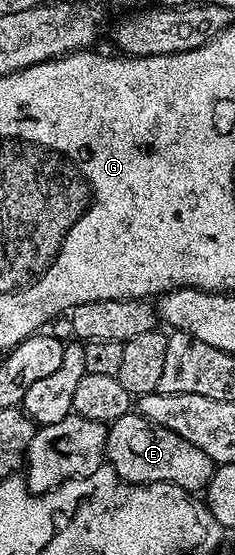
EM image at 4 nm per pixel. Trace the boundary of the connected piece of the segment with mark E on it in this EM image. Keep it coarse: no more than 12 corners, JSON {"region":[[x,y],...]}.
{"region":[[136,411],[111,422],[122,481],[205,490],[216,465]]}

